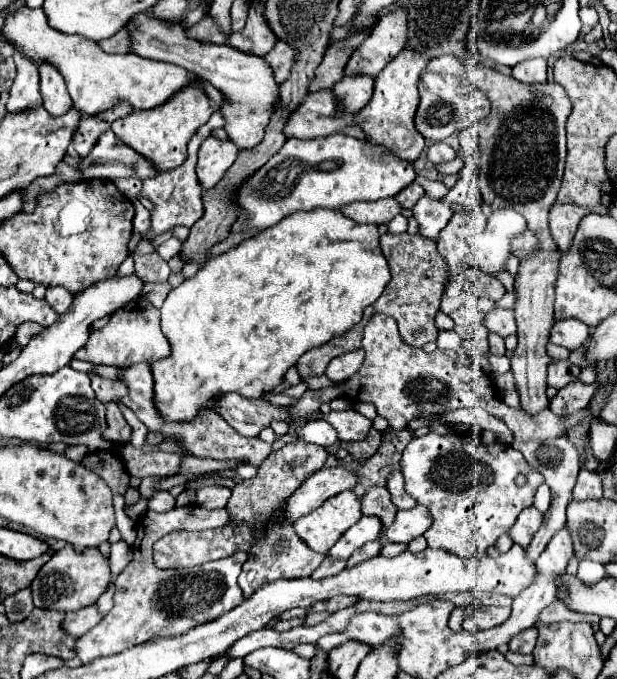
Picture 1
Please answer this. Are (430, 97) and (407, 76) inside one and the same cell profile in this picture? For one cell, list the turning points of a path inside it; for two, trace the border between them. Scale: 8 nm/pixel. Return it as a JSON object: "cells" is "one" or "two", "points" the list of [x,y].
{"cells":"two","points":[[427,144],[427,141],[415,128],[414,117],[420,100],[418,93],[420,75],[430,59]]}

